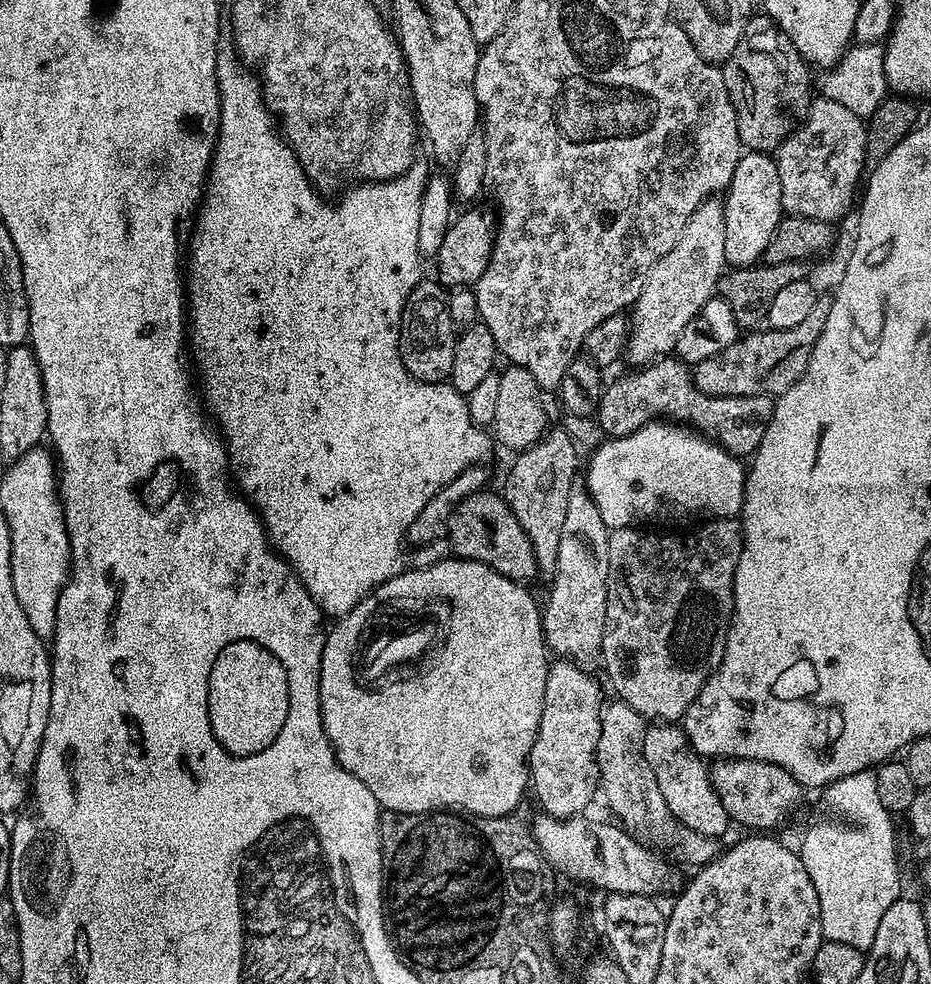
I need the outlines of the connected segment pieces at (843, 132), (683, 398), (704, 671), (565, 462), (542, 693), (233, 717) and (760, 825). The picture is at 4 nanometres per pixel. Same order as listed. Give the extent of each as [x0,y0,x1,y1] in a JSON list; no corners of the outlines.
[[776,99,868,222],[594,358,773,458],[599,518,744,722],[502,428,580,574],[320,560,550,817],[208,636,290,756],[711,758,801,830]]

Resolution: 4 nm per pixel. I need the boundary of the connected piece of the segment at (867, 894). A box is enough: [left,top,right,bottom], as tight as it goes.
[798,771,901,950]

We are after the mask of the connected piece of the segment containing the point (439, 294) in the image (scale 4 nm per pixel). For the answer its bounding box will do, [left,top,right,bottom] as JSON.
[400,278,458,384]

